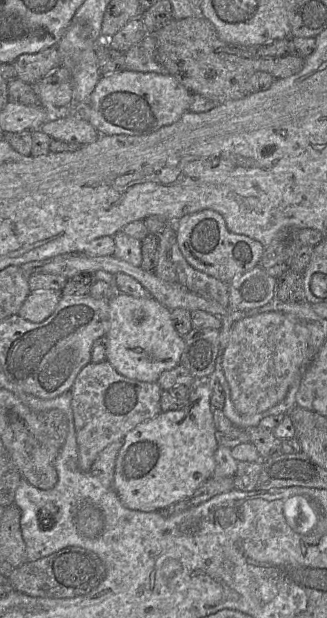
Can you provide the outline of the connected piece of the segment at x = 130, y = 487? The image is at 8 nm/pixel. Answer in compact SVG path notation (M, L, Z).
M199 380L192 388L187 405L180 410L161 411L152 419L138 424L123 439L115 462L113 486L122 503L132 510L153 512L169 508L194 494L215 470L215 452L219 447L210 397L209 380Z

